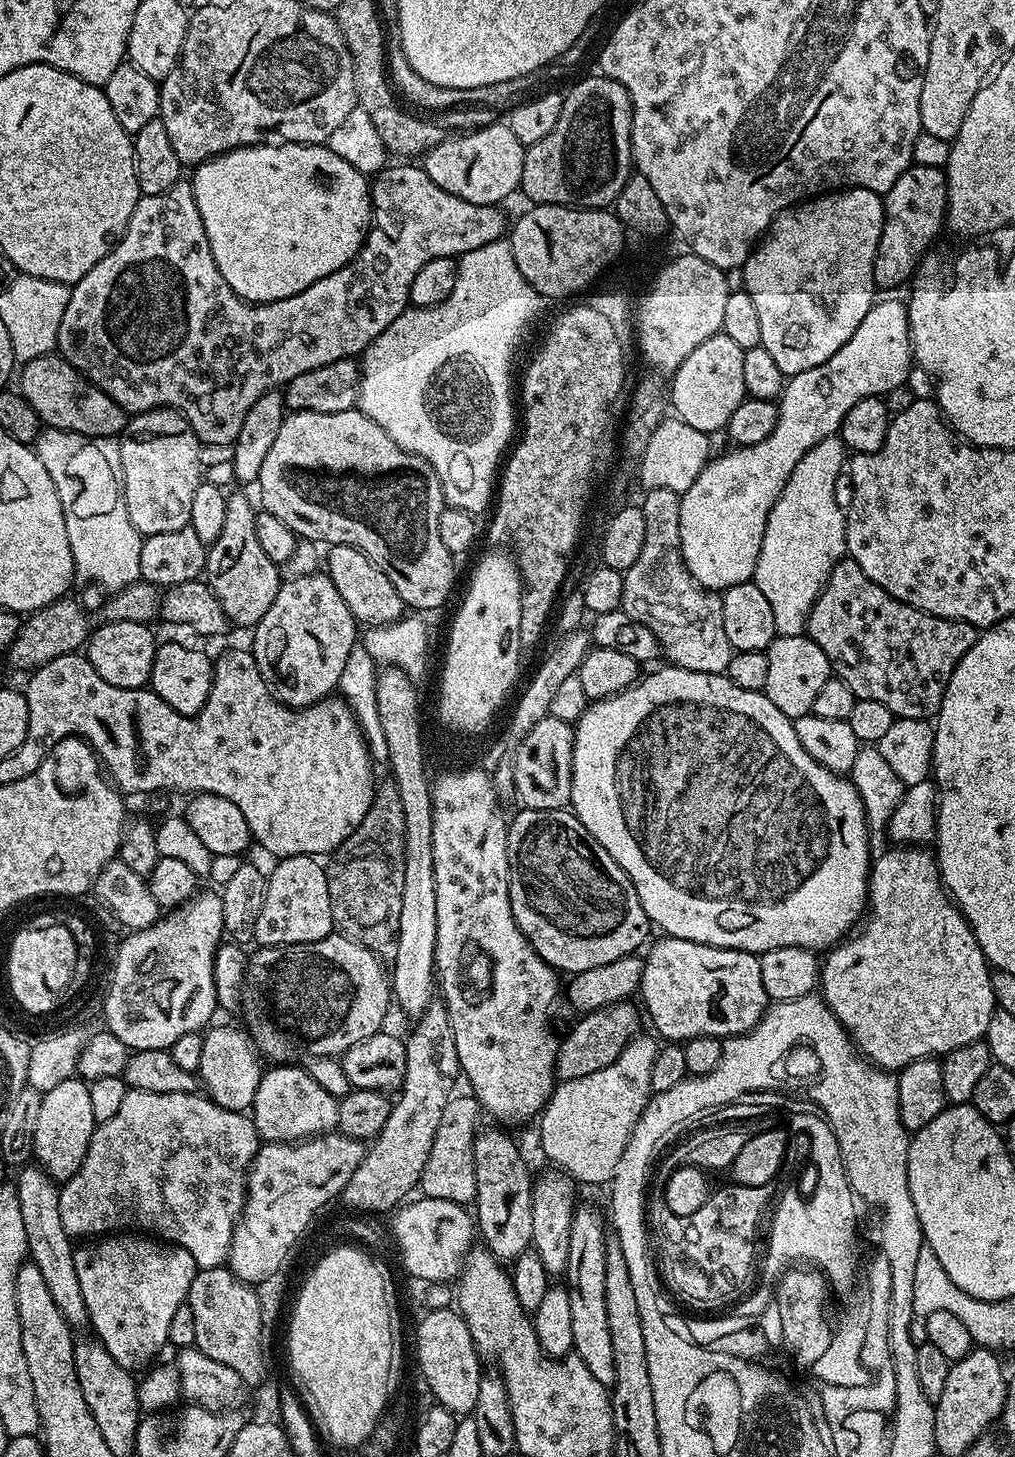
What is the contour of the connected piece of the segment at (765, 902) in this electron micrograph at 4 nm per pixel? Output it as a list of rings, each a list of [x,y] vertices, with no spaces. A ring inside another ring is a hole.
[[[663,666],[648,677],[637,679],[625,692],[595,701],[584,709],[575,721],[574,754],[572,755],[571,811],[590,830],[590,834],[626,870],[634,890],[646,910],[649,921],[661,929],[663,935],[682,938],[715,948],[741,948],[744,952],[769,952],[778,946],[802,946],[813,950],[831,949],[857,927],[868,907],[870,829],[864,815],[863,802],[851,779],[822,766],[798,742],[796,725],[788,719],[763,692],[742,690],[734,686],[727,675],[702,674]]]

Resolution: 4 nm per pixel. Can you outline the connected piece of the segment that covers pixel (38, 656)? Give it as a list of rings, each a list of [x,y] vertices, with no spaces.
[[[61,598],[55,600],[54,603],[48,604],[45,608],[40,608],[36,612],[31,613],[31,615],[21,623],[14,642],[8,647],[6,659],[8,659],[14,667],[21,668],[24,674],[28,674],[54,658],[79,653],[81,649],[87,645],[88,637],[94,627],[93,621],[90,622],[88,619],[90,619],[90,616],[84,605],[75,599]]]

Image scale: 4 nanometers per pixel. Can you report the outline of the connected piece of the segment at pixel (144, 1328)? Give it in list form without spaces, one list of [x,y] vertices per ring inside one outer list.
[[[109,1234],[103,1238],[96,1238],[91,1242],[81,1244],[84,1245],[79,1245],[74,1254],[74,1266],[78,1269],[78,1282],[82,1285],[82,1298],[86,1298],[86,1310],[88,1311],[88,1323],[91,1331],[96,1331],[93,1332],[95,1339],[106,1346],[110,1358],[114,1358],[114,1362],[118,1362],[118,1366],[122,1366],[130,1373],[139,1373],[139,1368],[145,1367],[144,1369],[147,1369],[149,1365],[153,1363],[151,1360],[154,1359],[163,1348],[166,1348],[168,1344],[170,1318],[174,1318],[174,1313],[178,1311],[178,1306],[186,1303],[188,1291],[190,1290],[190,1282],[194,1282],[198,1271],[194,1258],[190,1254],[190,1250],[180,1248],[177,1244],[169,1244],[167,1242],[161,1242],[156,1238],[149,1238],[144,1234]]]

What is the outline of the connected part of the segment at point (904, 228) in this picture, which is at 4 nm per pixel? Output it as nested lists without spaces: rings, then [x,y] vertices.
[[[913,164],[911,168],[890,186],[890,190],[883,193],[884,201],[884,225],[882,234],[878,238],[878,250],[874,254],[874,274],[872,280],[877,289],[900,288],[909,283],[915,277],[916,270],[920,266],[929,248],[936,243],[944,226],[946,213],[948,210],[948,177],[944,168],[935,168],[934,166],[922,166]]]

